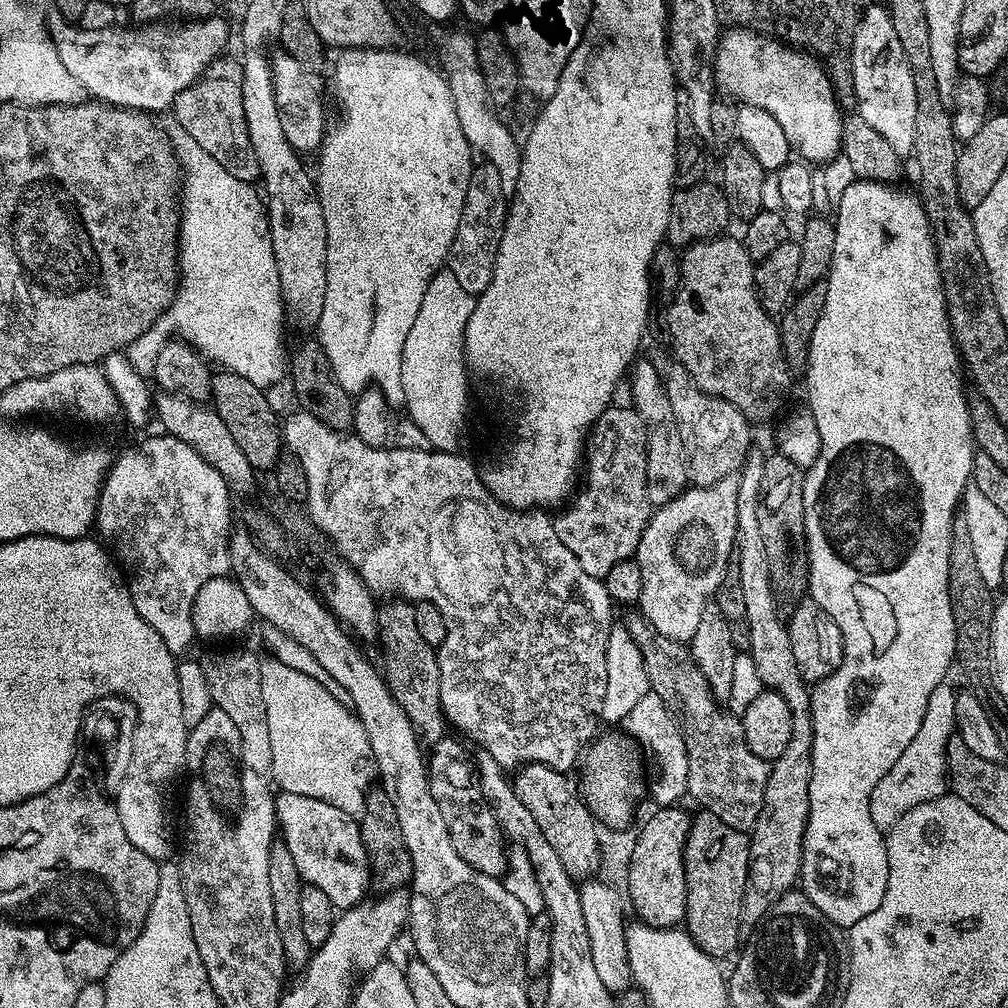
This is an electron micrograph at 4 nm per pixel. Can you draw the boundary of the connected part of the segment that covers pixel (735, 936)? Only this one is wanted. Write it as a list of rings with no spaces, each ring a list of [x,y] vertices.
[[[703,810],[697,813],[692,816],[684,847],[684,924],[692,935],[692,941],[713,960],[720,962],[723,956],[731,957],[742,944],[742,898],[746,894],[750,836],[748,832],[734,830],[734,826],[726,826],[718,814]]]

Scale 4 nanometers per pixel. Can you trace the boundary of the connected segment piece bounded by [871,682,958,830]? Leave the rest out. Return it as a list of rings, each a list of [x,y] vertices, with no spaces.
[[[945,682],[934,688],[927,703],[927,710],[922,725],[918,728],[914,739],[906,746],[905,753],[890,768],[871,795],[871,816],[882,830],[897,823],[914,806],[924,801],[936,800],[948,790],[948,764],[945,761],[946,746],[949,738],[955,733],[957,691]]]

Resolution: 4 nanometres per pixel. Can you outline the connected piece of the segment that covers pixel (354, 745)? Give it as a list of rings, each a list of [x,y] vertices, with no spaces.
[[[265,625],[263,629],[264,646],[277,659],[264,658],[260,661],[262,699],[266,701],[266,723],[270,726],[270,754],[274,758],[272,779],[275,787],[280,792],[306,794],[306,798],[330,802],[330,806],[338,806],[338,810],[358,818],[364,813],[366,794],[378,776],[376,759],[370,750],[370,738],[362,722],[339,695],[336,697],[328,689],[333,690],[334,680],[303,643],[272,625]]]

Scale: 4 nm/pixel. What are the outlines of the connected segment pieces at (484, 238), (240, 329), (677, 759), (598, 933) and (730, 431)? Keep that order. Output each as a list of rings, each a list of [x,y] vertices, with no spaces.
[[[477,163],[468,179],[462,218],[458,222],[456,237],[446,261],[447,271],[452,272],[454,278],[458,278],[458,283],[471,296],[479,296],[486,290],[486,286],[490,286],[502,230],[508,217],[509,203],[510,198],[502,190],[502,177],[498,175],[498,170],[494,170],[494,166],[490,163]]]
[[[172,126],[167,134],[182,169],[176,296],[152,329],[126,350],[130,366],[151,377],[158,350],[168,340],[179,338],[213,365],[242,374],[254,386],[271,389],[271,384],[286,376],[286,313],[265,201],[249,181],[234,178],[218,158],[210,158],[186,130]]]
[[[647,692],[635,703],[634,708],[622,721],[622,728],[625,728],[623,731],[637,745],[645,744],[646,747],[652,748],[652,756],[656,759],[657,766],[660,767],[660,780],[654,781],[653,784],[651,781],[650,784],[650,796],[657,800],[655,803],[660,806],[672,806],[683,801],[680,799],[685,799],[688,790],[686,746],[680,733],[677,717],[670,711],[663,698],[657,692]]]
[[[589,878],[579,885],[582,919],[586,922],[586,934],[590,938],[590,958],[594,958],[594,971],[602,981],[602,986],[613,994],[620,994],[624,987],[629,987],[632,971],[628,965],[626,950],[626,900],[616,888],[603,884],[600,878]]]
[[[672,362],[663,377],[664,389],[672,403],[674,418],[678,422],[678,434],[682,434],[684,465],[689,481],[695,487],[709,488],[727,476],[735,476],[743,468],[752,445],[750,422],[730,402],[706,394],[690,378],[690,374],[678,362]]]

